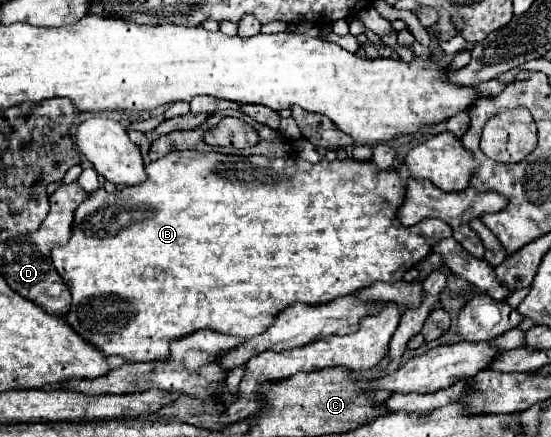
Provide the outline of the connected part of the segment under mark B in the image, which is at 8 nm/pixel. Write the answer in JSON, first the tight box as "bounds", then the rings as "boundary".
{"bounds":[51,150,451,362],"boundary":[[[173,150],[171,154],[147,164],[145,172],[149,178],[131,188],[117,190],[113,194],[105,192],[103,188],[97,188],[91,192],[81,206],[75,212],[73,218],[73,230],[67,244],[55,244],[51,248],[51,262],[59,276],[65,280],[67,288],[71,290],[71,308],[63,316],[65,322],[89,344],[93,344],[97,350],[101,350],[105,356],[123,356],[125,360],[133,362],[151,362],[151,360],[163,360],[169,356],[169,340],[187,336],[201,328],[211,328],[219,334],[227,336],[239,336],[239,338],[253,338],[255,334],[261,334],[267,330],[267,326],[273,322],[275,314],[279,314],[285,306],[293,302],[303,304],[323,304],[331,302],[339,296],[353,294],[355,290],[369,286],[377,280],[383,282],[397,282],[401,280],[403,272],[423,260],[431,246],[447,236],[451,236],[451,226],[443,220],[429,218],[421,220],[415,226],[407,228],[397,222],[395,208],[403,200],[405,180],[401,180],[395,170],[379,170],[373,162],[355,162],[351,158],[347,160],[333,160],[327,162],[325,158],[317,164],[301,162],[299,166],[289,166],[287,160],[277,158],[265,158],[265,156],[229,156],[229,154],[217,154],[217,152],[195,152],[195,150]]]}

